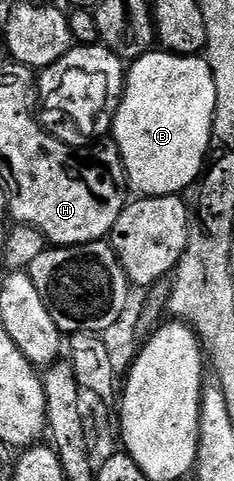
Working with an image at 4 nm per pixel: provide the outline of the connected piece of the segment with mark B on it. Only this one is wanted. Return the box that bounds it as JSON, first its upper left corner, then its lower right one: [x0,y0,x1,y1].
[111,50,216,197]

